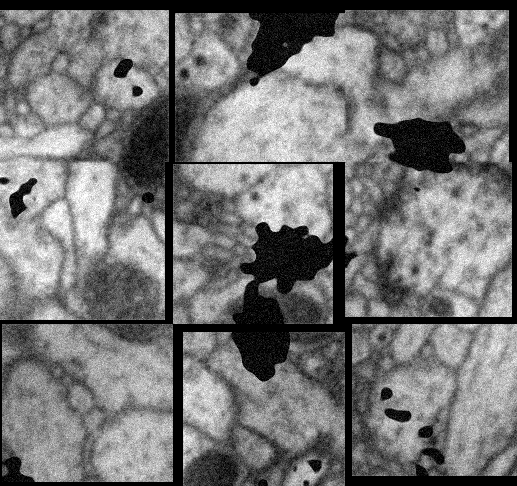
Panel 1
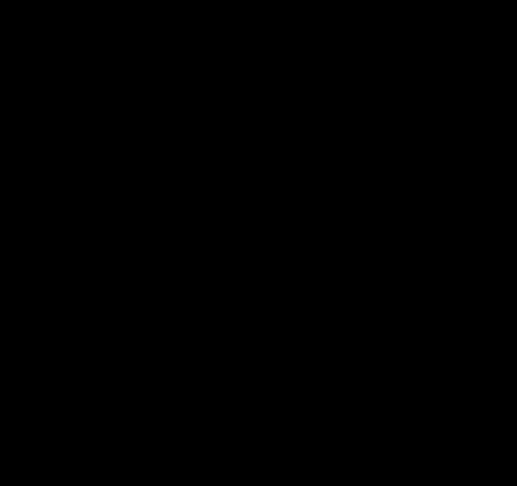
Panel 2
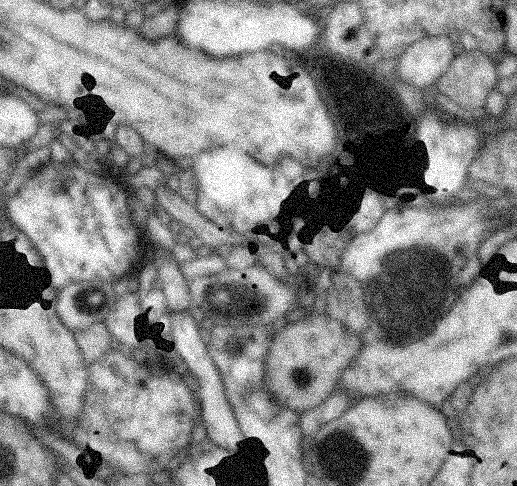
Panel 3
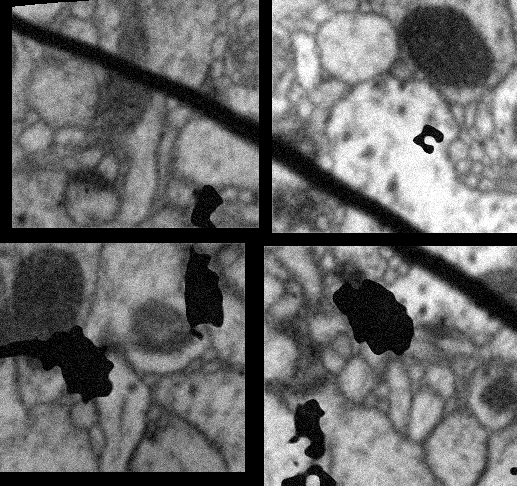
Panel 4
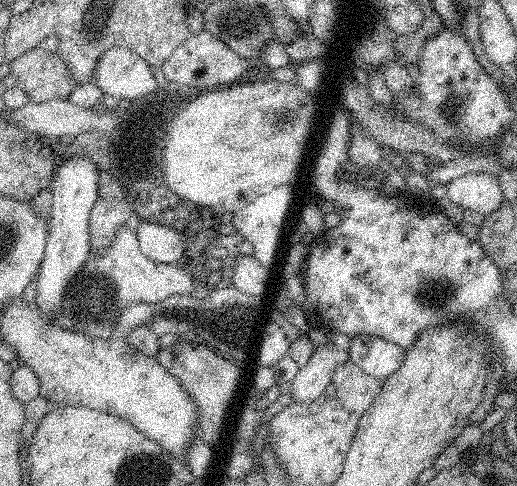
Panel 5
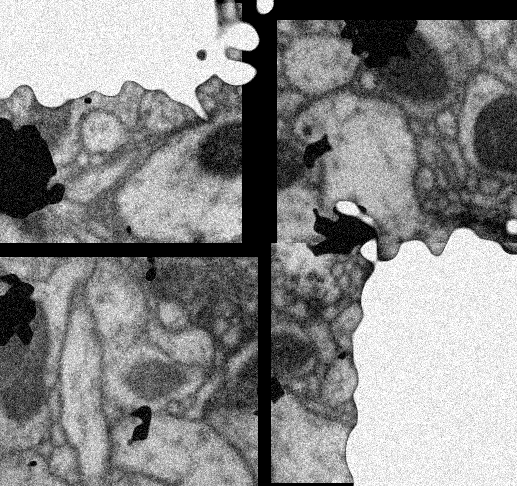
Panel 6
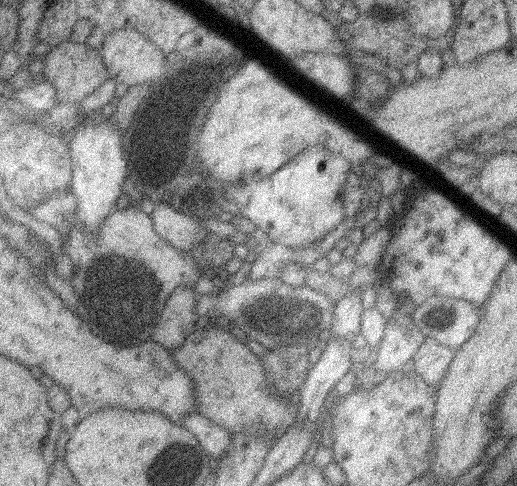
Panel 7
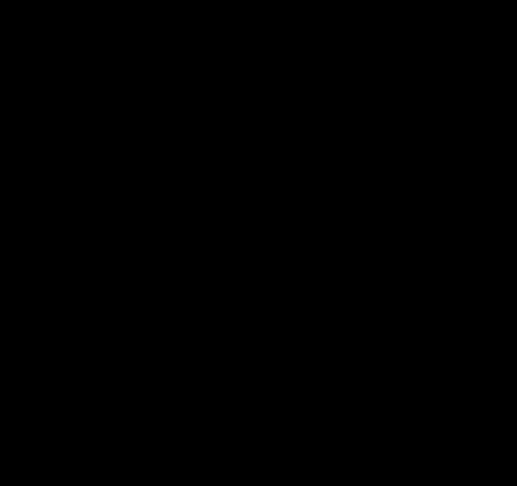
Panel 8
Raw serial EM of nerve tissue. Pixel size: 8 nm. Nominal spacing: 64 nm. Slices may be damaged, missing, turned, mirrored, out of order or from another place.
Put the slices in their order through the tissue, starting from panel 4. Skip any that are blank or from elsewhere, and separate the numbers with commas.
4, 6, 5, 1, 7, 3

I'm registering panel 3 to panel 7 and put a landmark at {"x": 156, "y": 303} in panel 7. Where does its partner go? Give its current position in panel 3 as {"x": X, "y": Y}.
{"x": 371, "y": 297}

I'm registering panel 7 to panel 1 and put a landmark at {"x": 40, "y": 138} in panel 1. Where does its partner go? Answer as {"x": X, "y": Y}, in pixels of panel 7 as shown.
{"x": 48, "y": 112}

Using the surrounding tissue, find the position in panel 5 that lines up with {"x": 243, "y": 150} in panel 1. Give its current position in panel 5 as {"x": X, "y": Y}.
{"x": 232, "y": 151}

